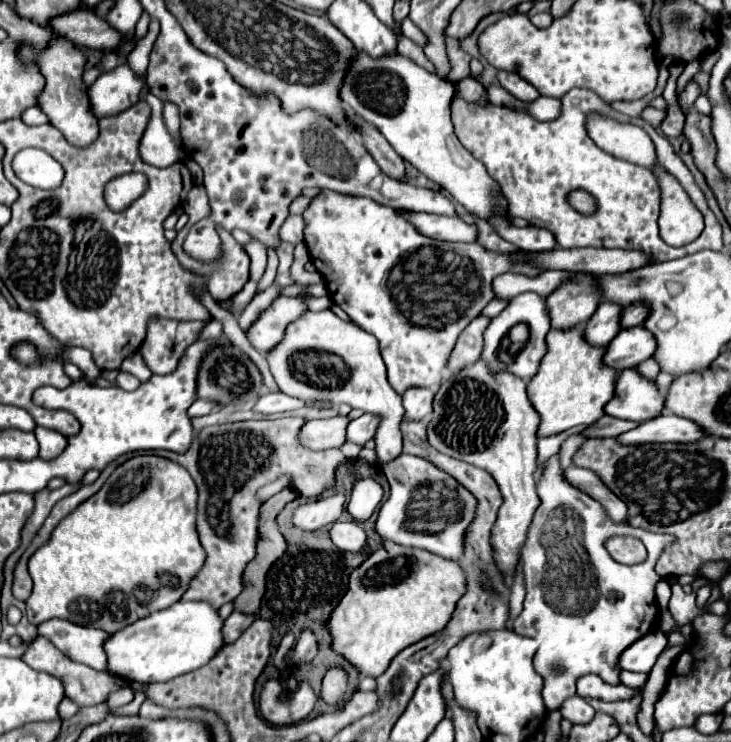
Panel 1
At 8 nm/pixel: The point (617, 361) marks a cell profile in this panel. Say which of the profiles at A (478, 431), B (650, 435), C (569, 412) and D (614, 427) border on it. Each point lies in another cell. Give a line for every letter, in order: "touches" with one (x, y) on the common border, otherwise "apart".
A: apart
B: apart
C: touches (606, 363)
D: apart

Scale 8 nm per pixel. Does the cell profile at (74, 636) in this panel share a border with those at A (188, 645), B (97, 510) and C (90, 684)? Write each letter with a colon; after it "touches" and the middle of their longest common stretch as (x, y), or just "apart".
A: touches (106, 653)
B: touches (76, 623)
C: touches (73, 660)

